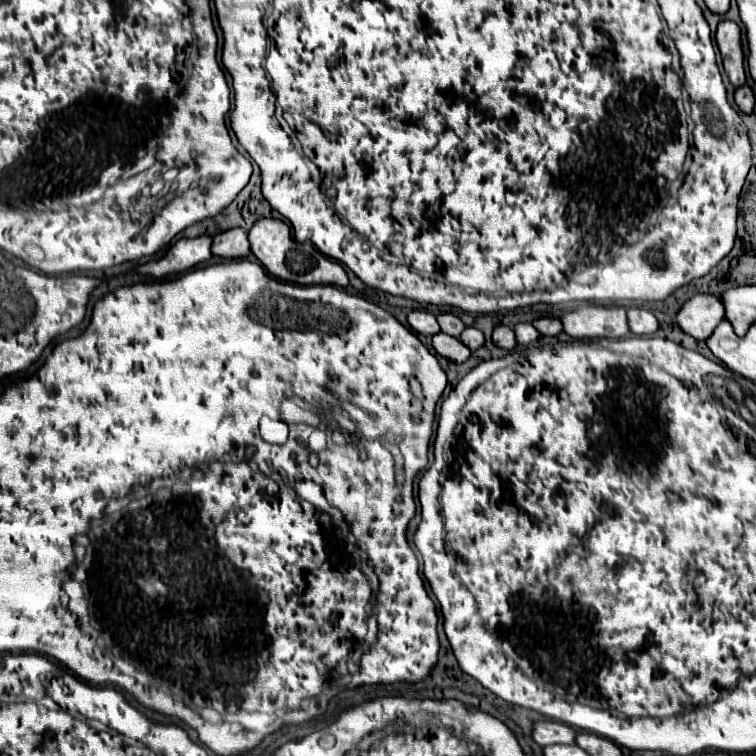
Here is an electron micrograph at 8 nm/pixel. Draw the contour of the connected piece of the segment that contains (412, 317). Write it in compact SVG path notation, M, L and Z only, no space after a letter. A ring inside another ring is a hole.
M412 310L408 314L408 324L414 332L424 334L424 336L432 336L440 332L440 326L436 322L436 316L430 312L422 312L422 310Z

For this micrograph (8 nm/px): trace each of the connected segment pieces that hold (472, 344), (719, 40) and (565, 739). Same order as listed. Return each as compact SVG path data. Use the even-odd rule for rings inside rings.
M466 328L466 330L460 334L460 342L474 352L474 350L478 350L478 348L484 344L484 336L482 336L482 332L476 330L476 328Z
M722 20L716 30L716 44L724 62L724 72L728 74L734 88L742 86L746 82L744 76L744 54L740 46L740 28L730 22Z
M534 722L532 724L532 740L540 746L550 746L550 744L574 744L574 736L576 732L566 726L566 724L558 724L558 722Z

